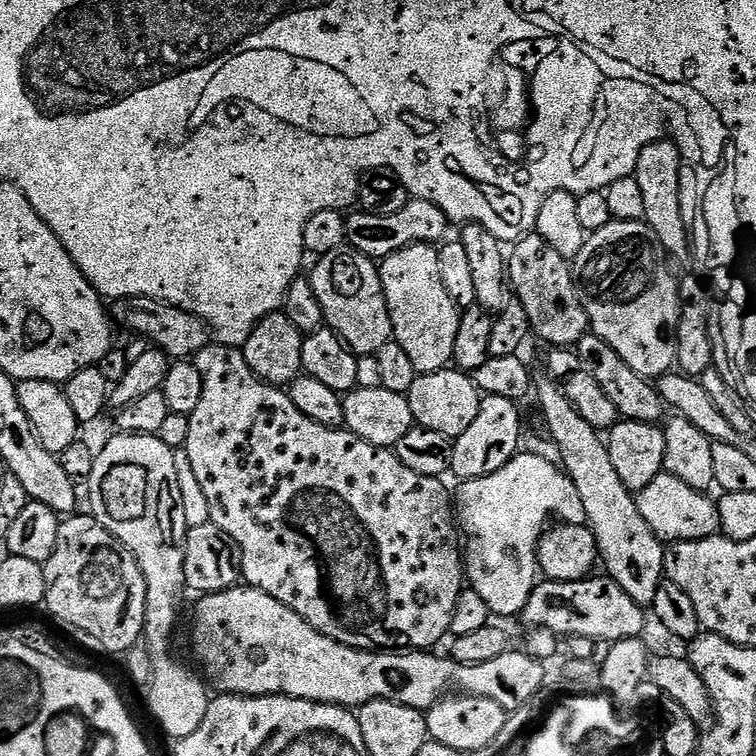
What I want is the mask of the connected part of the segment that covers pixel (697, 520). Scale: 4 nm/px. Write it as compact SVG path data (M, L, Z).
M663 471L650 482L650 486L643 488L636 496L636 505L646 518L646 526L654 530L654 534L662 542L675 542L677 540L705 540L708 536L717 535L720 519L716 509L717 501L707 492L699 492L686 482L674 478Z

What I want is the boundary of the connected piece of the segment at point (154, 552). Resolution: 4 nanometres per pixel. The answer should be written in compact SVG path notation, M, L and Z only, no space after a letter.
M115 434L104 444L104 449L96 452L94 470L88 476L86 487L92 493L88 500L92 503L91 515L96 517L114 538L118 538L130 550L130 554L138 562L142 574L146 578L146 618L144 619L143 639L148 640L148 652L156 656L150 661L152 681L148 687L148 702L153 714L160 722L163 730L177 740L189 737L198 730L209 709L211 700L205 681L184 664L179 664L172 656L167 656L168 647L172 644L172 631L176 628L176 619L180 616L180 595L186 592L184 582L184 547L188 537L186 510L182 510L182 490L178 490L178 470L174 470L172 453L174 449L155 436L130 436Z

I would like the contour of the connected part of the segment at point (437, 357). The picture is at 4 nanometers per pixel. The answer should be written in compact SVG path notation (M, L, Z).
M430 244L406 246L379 261L380 281L390 310L394 343L406 350L417 374L442 372L452 364L461 309L442 286L438 251Z

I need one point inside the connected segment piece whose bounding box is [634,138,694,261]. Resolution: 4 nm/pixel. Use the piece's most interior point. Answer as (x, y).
(658, 172)

